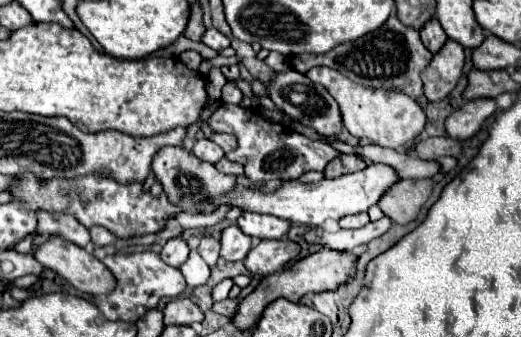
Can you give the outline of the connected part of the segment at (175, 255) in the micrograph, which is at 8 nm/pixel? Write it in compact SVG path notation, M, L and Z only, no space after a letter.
M172 238L172 240L168 240L166 244L164 244L164 248L162 248L162 252L160 252L160 256L162 256L162 260L166 262L166 264L170 264L170 266L180 266L180 264L184 264L184 260L188 258L188 254L190 254L190 248L188 248L188 244L182 240L182 238Z

